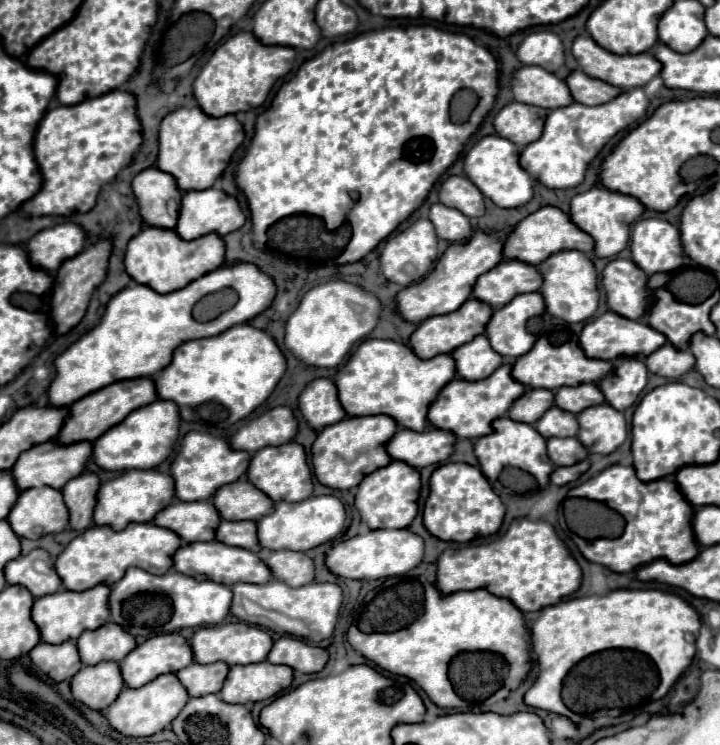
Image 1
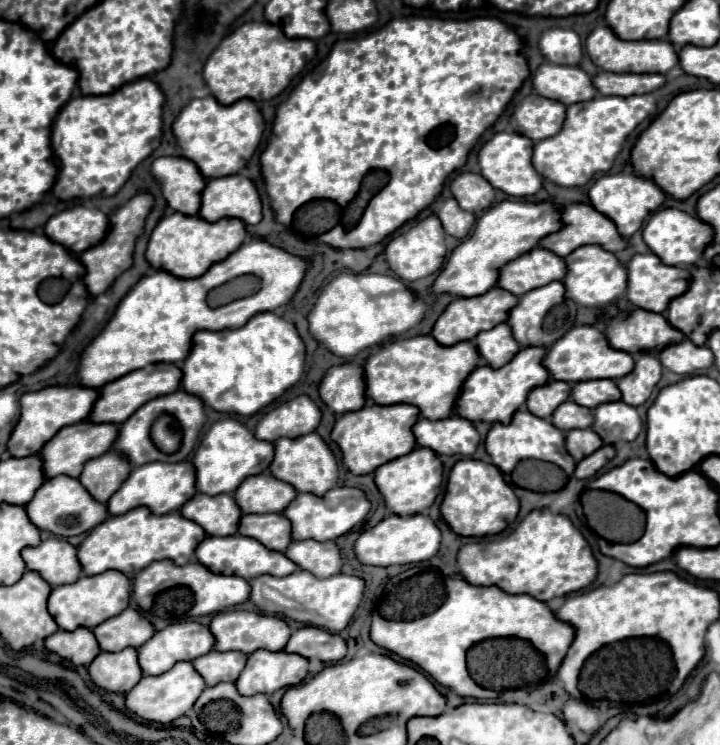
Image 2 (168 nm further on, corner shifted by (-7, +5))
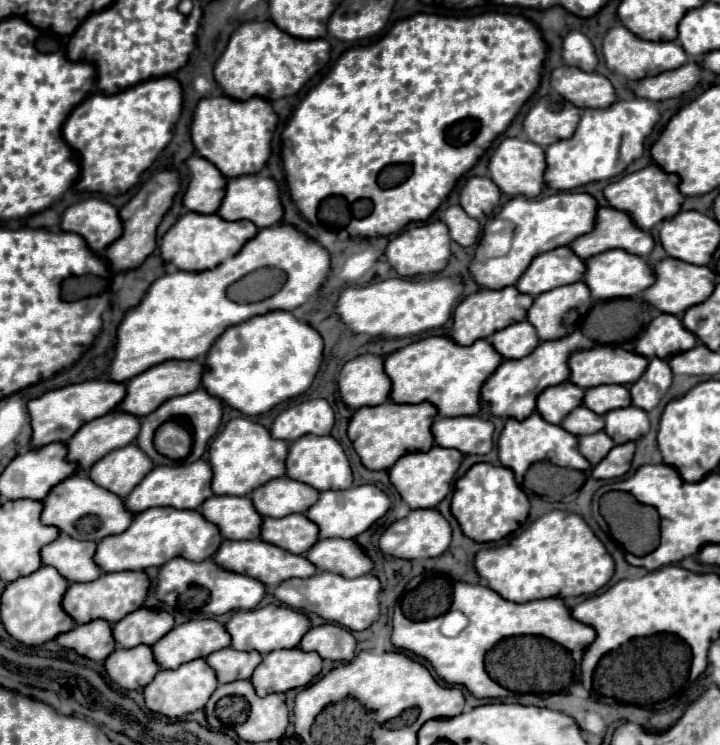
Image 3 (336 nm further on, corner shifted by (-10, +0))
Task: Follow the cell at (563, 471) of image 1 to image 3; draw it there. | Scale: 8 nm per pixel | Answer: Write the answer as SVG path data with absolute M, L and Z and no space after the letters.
M623 443L623 445L615 445L609 455L593 467L591 475L595 479L613 479L613 477L621 477L631 469L631 459L635 453L635 443Z

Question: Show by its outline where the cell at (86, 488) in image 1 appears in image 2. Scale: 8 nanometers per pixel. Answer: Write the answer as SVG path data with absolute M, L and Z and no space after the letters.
M106 452L100 458L88 460L78 480L94 500L106 504L108 498L120 488L120 482L128 478L128 474L128 462L124 462L124 458L116 458L112 452Z

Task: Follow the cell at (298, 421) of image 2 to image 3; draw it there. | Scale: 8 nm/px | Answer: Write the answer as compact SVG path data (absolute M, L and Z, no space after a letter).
M325 399L303 401L291 409L285 409L271 427L275 439L295 441L307 433L329 435L335 425L335 411Z

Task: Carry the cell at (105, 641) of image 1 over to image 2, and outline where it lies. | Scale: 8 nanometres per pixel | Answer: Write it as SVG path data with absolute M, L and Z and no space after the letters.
M126 608L122 614L96 626L92 632L102 652L120 652L128 646L140 648L146 640L152 638L154 628L138 610Z

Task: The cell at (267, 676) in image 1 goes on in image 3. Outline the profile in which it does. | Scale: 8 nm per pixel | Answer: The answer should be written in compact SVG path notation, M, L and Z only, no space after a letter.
M299 647L277 649L263 657L263 663L255 669L251 683L259 695L305 687L321 673L321 663L323 659L315 651L305 653Z

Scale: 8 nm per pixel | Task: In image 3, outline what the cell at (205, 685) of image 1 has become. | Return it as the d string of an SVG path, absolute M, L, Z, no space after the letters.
M233 647L219 649L207 657L207 663L215 669L221 683L231 683L237 679L251 679L255 667L261 663L259 651L237 651Z

